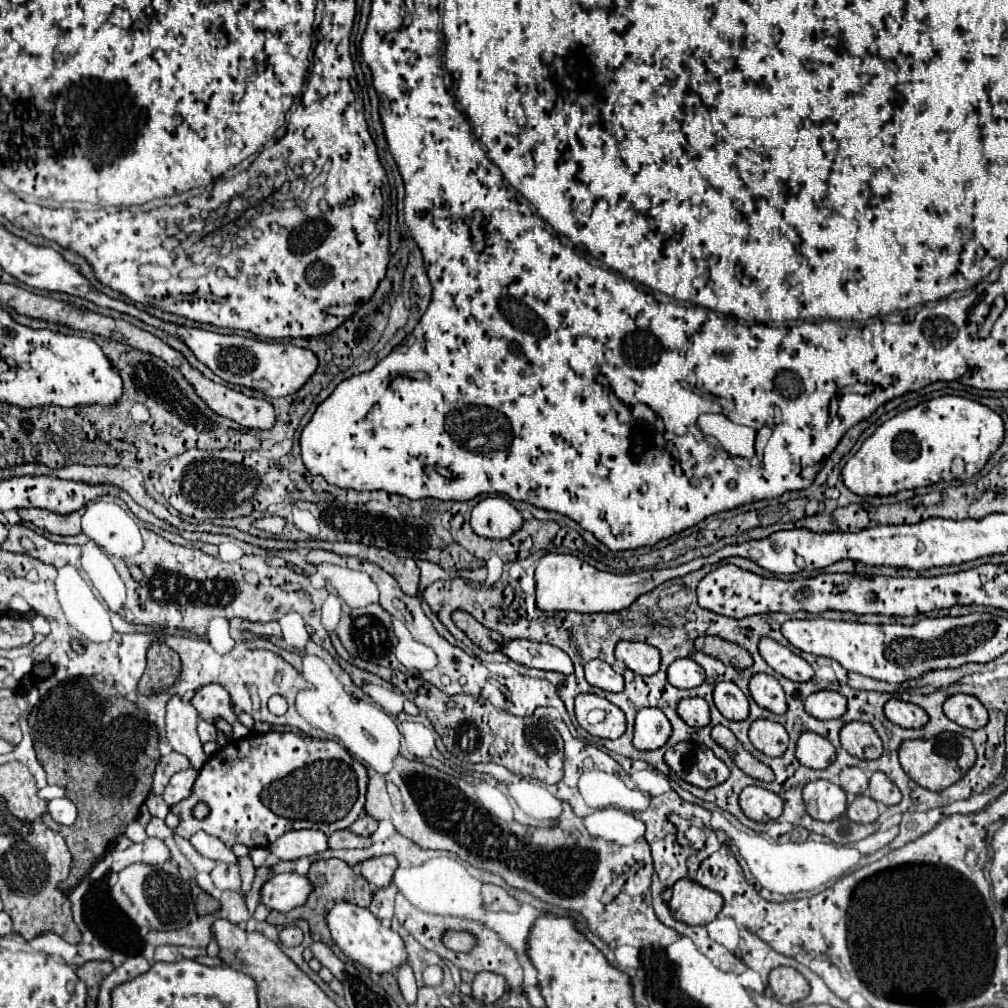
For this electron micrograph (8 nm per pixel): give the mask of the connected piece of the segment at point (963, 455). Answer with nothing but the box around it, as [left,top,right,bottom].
[842,395,1004,497]

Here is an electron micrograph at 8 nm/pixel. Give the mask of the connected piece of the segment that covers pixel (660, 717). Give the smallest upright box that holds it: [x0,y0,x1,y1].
[634,709,672,751]

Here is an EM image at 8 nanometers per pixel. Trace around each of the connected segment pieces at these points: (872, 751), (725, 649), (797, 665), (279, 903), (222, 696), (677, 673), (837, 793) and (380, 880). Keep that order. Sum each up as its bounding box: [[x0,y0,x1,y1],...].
[[840,721,882,759],[696,637,754,669],[760,637,814,681],[260,873,312,913],[190,685,238,725],[668,659,706,689],[804,781,846,821],[360,855,398,889]]

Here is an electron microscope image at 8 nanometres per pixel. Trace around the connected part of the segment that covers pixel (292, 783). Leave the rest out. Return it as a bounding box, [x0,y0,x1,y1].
[170,731,368,849]

